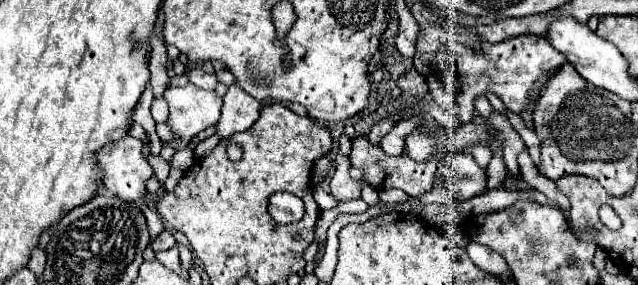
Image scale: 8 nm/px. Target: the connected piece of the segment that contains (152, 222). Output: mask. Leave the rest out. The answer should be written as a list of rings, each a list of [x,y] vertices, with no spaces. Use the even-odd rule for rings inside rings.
[[[139,206],[143,210],[143,216],[147,218],[147,228],[149,228],[149,234],[151,234],[151,240],[155,240],[161,230],[163,230],[163,222],[159,218],[159,214],[155,210],[151,210],[149,206]]]

